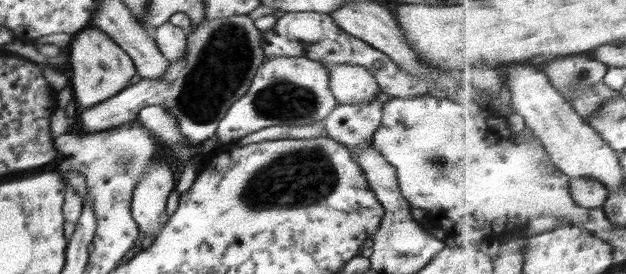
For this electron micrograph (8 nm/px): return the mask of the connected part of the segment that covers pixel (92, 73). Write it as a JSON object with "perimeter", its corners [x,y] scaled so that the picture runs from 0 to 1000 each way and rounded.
{"perimeter":[[[142,91],[117,131],[110,179],[109,259],[113,277],[110,343],[133,391],[150,387],[174,361],[196,321],[217,266],[217,245],[204,193],[200,193],[174,131],[157,102]]]}

